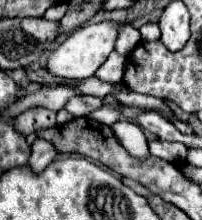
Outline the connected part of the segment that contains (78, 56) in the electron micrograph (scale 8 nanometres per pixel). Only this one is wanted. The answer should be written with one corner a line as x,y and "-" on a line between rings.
99,22
99,24
87,24
85,28
79,28
49,54
45,64
47,72
65,80
85,80
93,76
97,68
105,62
105,58
111,54
117,38
117,28
119,28
117,22

